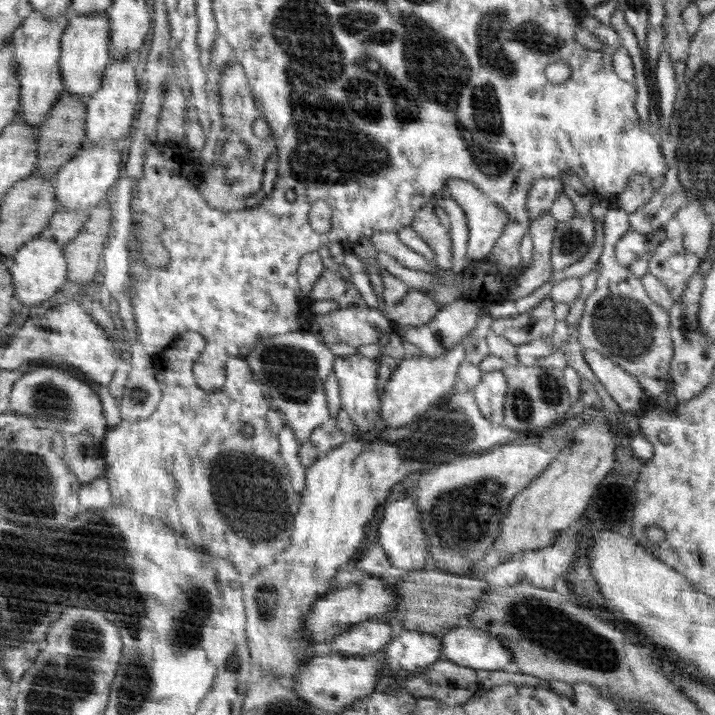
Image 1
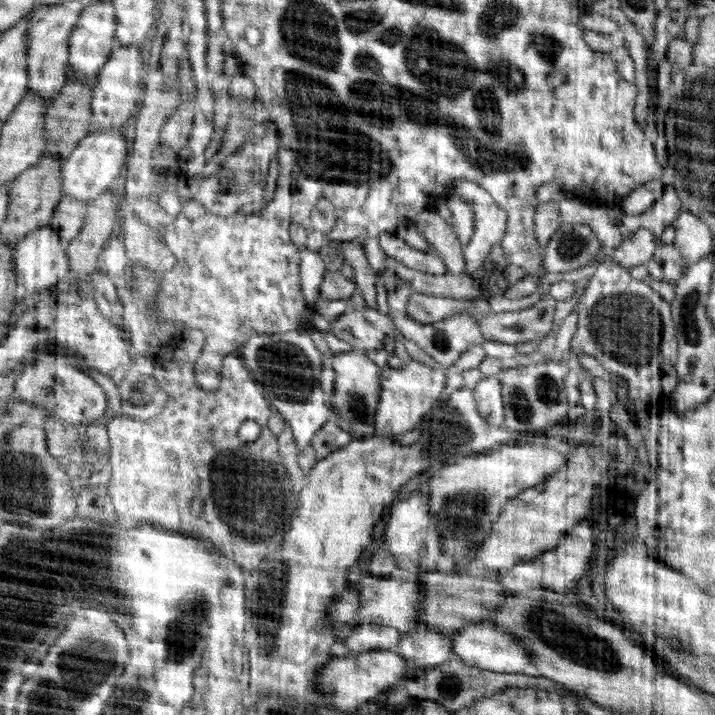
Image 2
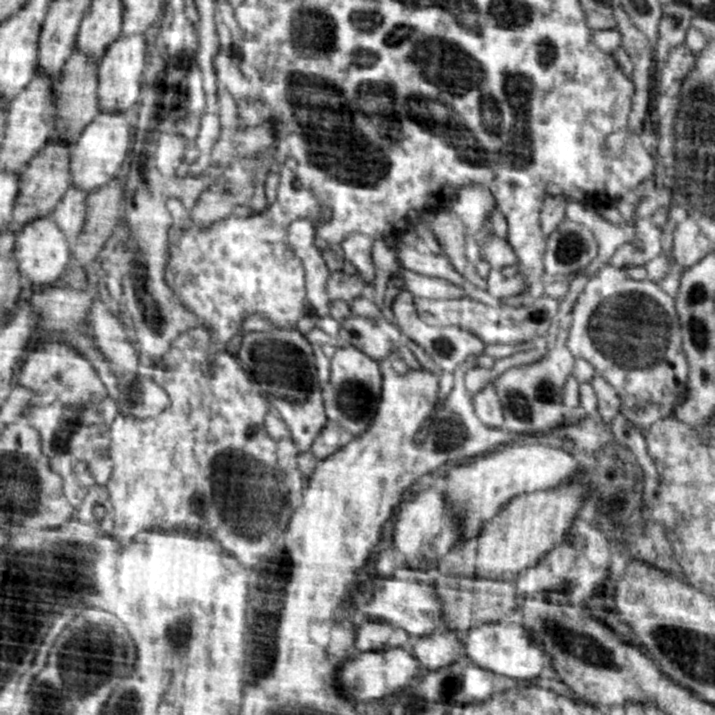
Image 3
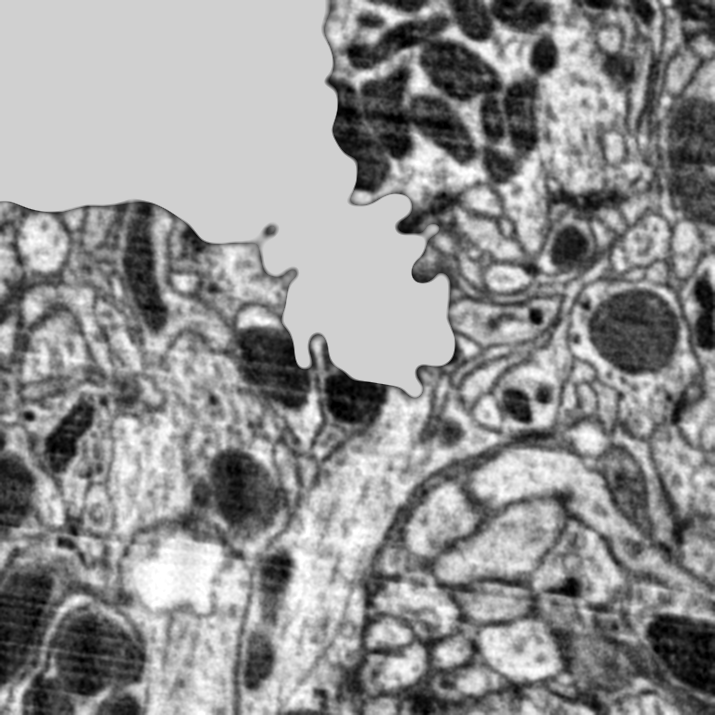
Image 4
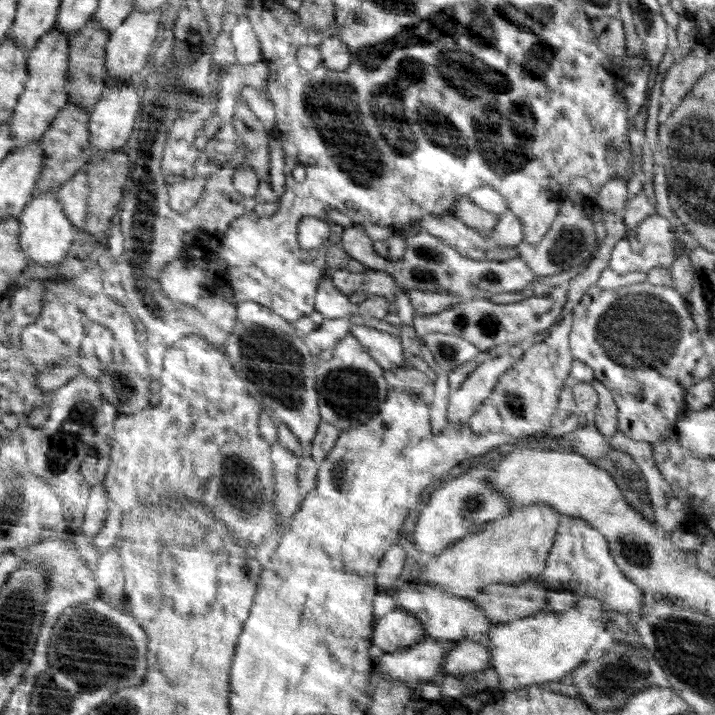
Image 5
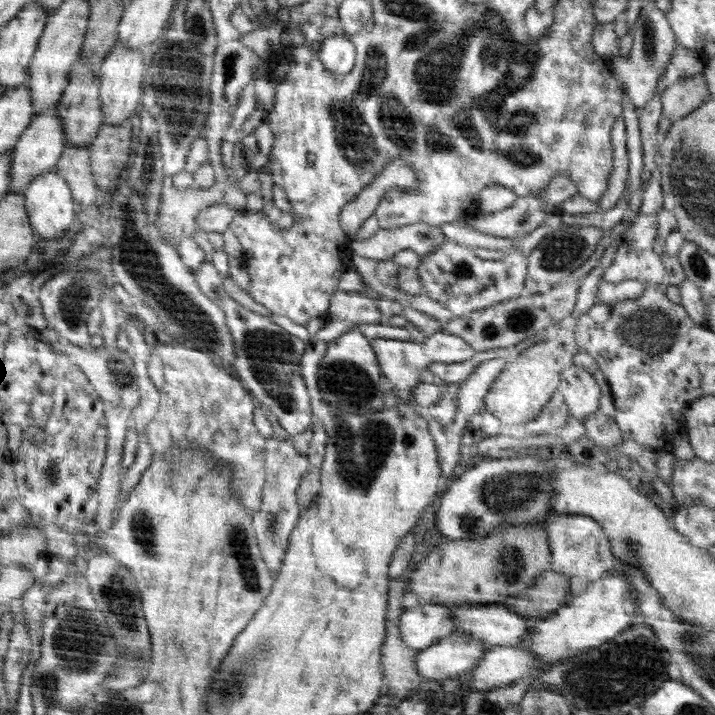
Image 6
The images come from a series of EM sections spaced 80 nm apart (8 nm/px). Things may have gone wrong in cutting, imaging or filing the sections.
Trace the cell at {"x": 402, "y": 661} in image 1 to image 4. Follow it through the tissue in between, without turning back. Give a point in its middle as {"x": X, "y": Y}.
{"x": 450, "y": 652}

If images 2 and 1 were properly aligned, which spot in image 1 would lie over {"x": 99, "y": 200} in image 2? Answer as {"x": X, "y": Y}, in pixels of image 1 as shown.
{"x": 99, "y": 200}

